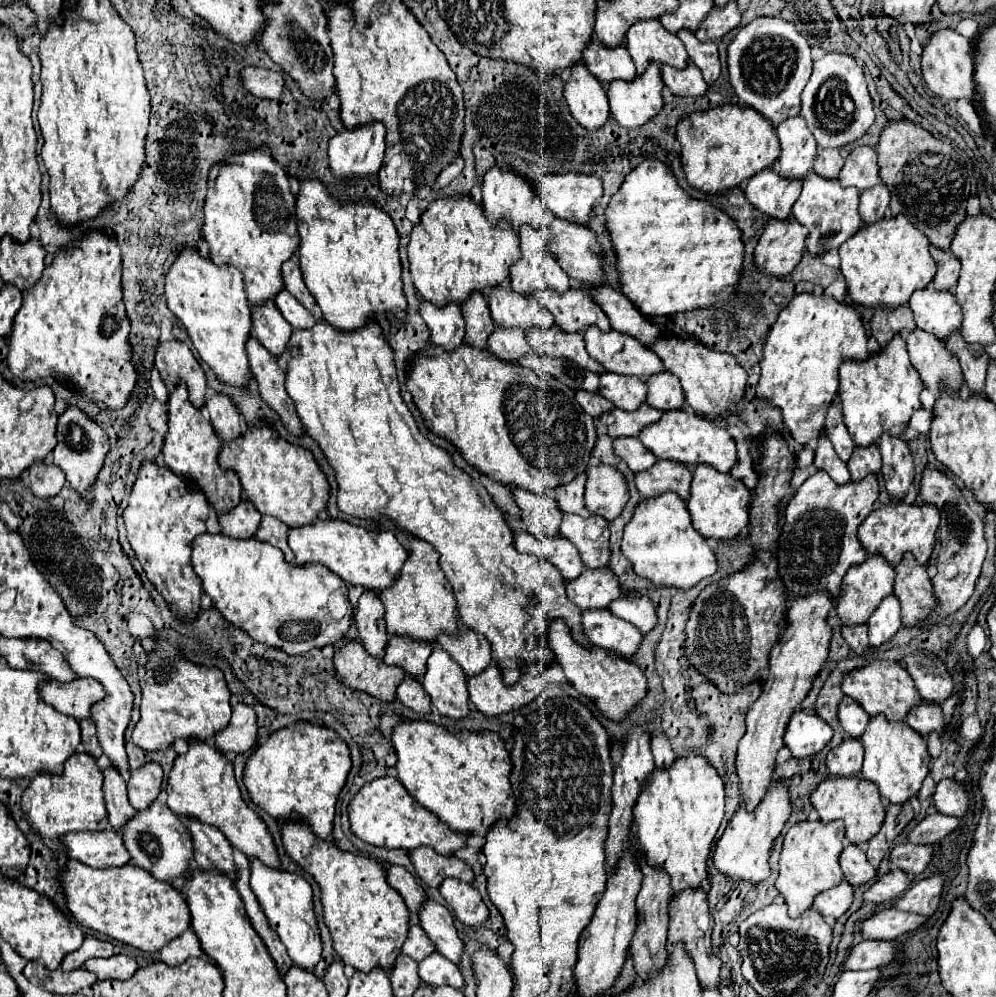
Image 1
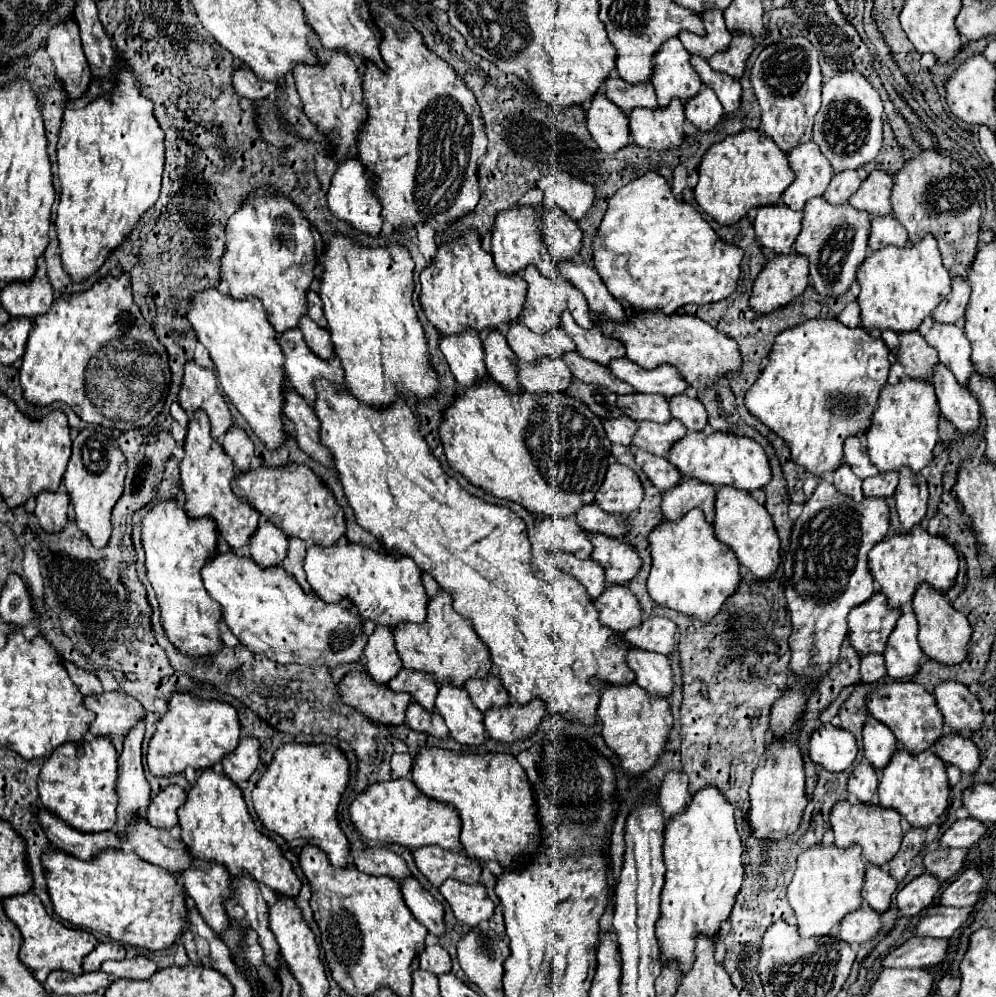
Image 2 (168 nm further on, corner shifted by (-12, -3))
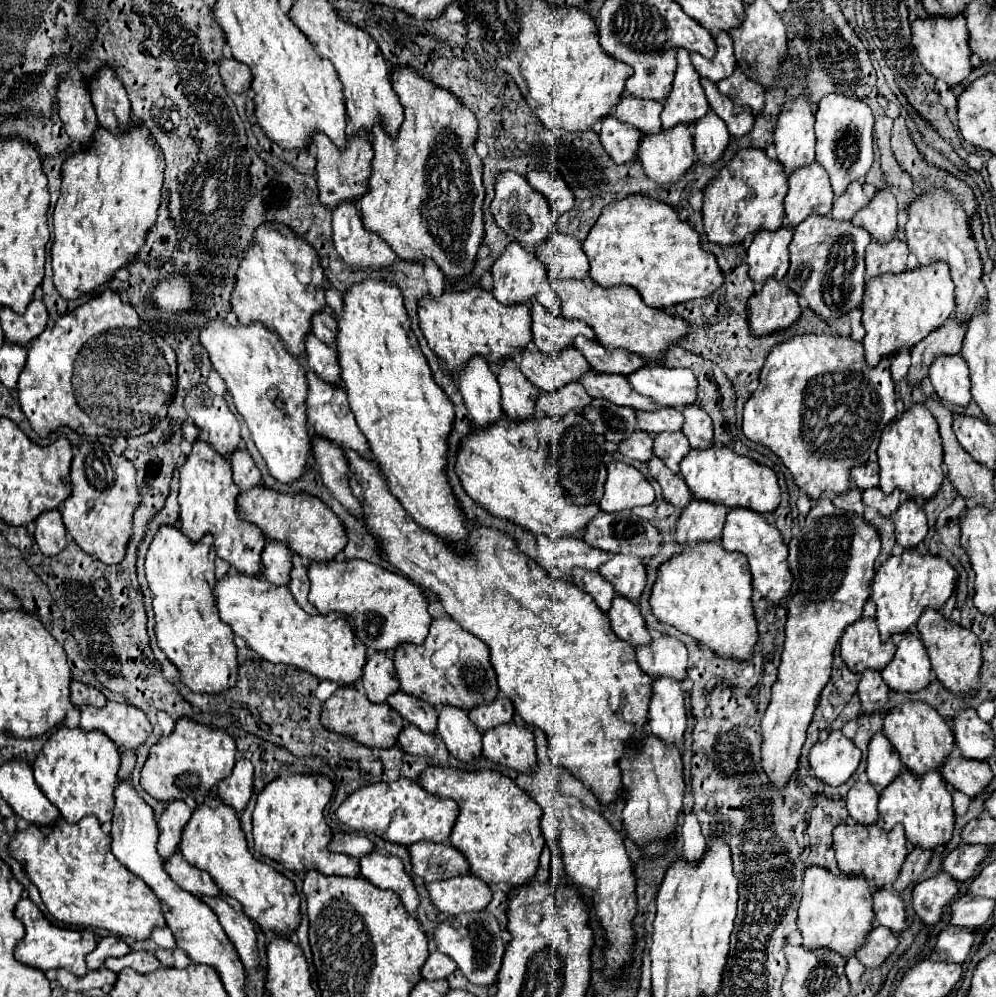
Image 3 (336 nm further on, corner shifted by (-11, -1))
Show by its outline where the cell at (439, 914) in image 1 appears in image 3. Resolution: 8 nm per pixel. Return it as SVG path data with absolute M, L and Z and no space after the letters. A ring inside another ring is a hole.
M373 850L371 854L359 858L359 864L361 864L361 876L365 880L369 880L381 890L393 890L401 898L403 906L411 914L415 914L419 906L419 894L397 856Z

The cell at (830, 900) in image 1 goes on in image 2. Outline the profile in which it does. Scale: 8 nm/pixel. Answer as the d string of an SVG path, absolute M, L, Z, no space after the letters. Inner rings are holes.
M860 906L856 912L848 912L848 916L844 916L844 920L840 920L838 936L848 944L858 946L864 940L876 936L878 930L880 930L878 912L874 912L868 906Z

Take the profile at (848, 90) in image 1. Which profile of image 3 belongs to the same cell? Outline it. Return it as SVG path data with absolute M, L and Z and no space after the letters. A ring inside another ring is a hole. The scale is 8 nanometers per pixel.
M829 94L821 98L819 110L815 114L815 160L829 174L831 188L835 196L843 194L853 180L865 180L871 164L873 164L873 114L871 108L863 100L855 100L849 96Z

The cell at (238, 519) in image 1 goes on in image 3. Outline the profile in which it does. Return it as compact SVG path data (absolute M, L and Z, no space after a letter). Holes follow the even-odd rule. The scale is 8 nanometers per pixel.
M269 542L261 556L263 576L275 586L287 586L287 578L291 574L291 552L285 544Z

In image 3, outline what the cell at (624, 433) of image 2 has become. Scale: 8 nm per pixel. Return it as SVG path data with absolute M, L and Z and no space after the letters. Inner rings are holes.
M635 432L631 434L629 440L619 444L619 452L627 458L639 460L639 462L649 462L653 454L653 436L643 434L643 432Z

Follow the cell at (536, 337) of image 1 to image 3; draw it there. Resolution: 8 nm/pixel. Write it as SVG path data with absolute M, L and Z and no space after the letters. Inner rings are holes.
M591 370L581 378L581 384L587 390L587 394L593 398L603 398L603 400L615 402L617 406L629 406L635 410L657 410L657 404L651 398L637 394L629 386L625 376L597 374Z

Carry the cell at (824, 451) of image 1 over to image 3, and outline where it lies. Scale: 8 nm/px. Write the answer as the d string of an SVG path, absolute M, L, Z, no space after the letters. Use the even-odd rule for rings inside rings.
M857 488L849 490L845 496L835 496L833 502L835 502L835 506L839 506L845 512L853 512L859 516L863 516L863 512L865 512L865 506L861 502L861 492Z

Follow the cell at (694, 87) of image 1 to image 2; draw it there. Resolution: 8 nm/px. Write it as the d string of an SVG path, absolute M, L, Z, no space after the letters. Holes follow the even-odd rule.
M702 88L692 100L686 100L684 110L686 110L686 118L702 132L712 130L724 114L718 96L710 88Z

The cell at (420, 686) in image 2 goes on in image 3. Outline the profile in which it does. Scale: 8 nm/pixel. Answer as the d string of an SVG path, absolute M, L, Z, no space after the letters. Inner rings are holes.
M395 692L391 698L387 698L387 704L399 712L407 724L415 724L425 734L433 734L437 730L437 708L427 706L427 702L403 692Z

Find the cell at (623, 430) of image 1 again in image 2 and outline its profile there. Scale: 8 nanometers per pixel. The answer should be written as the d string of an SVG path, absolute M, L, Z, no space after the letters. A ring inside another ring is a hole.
M672 418L668 424L652 424L648 420L638 422L636 436L632 436L632 446L652 452L656 456L666 456L670 446L680 440L688 430L680 420Z

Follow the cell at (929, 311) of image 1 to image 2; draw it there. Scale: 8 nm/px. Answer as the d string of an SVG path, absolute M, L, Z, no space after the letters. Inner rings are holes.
M934 324L924 336L930 346L938 350L938 358L946 364L960 384L966 384L974 372L970 362L970 344L964 330L956 324Z

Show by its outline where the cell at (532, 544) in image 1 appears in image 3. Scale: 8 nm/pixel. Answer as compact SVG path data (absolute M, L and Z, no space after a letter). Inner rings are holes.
M575 568L573 570L573 582L579 590L583 590L585 594L591 594L603 612L607 612L611 608L611 602L615 598L615 590L599 572Z

